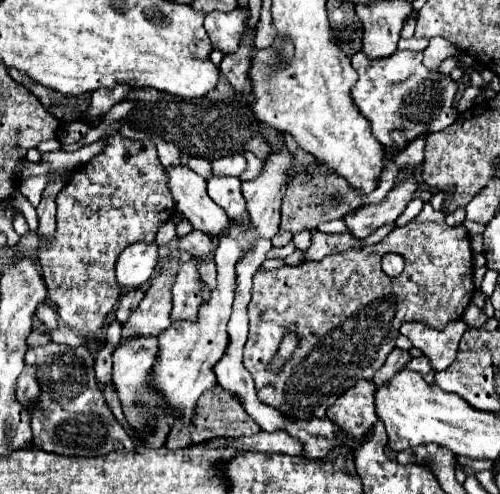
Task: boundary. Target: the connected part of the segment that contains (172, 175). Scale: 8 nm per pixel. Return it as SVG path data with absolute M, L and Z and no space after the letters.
M173 165L165 169L165 175L177 209L191 221L195 229L215 237L225 233L229 217L215 201L211 201L201 175L193 173L187 165Z

